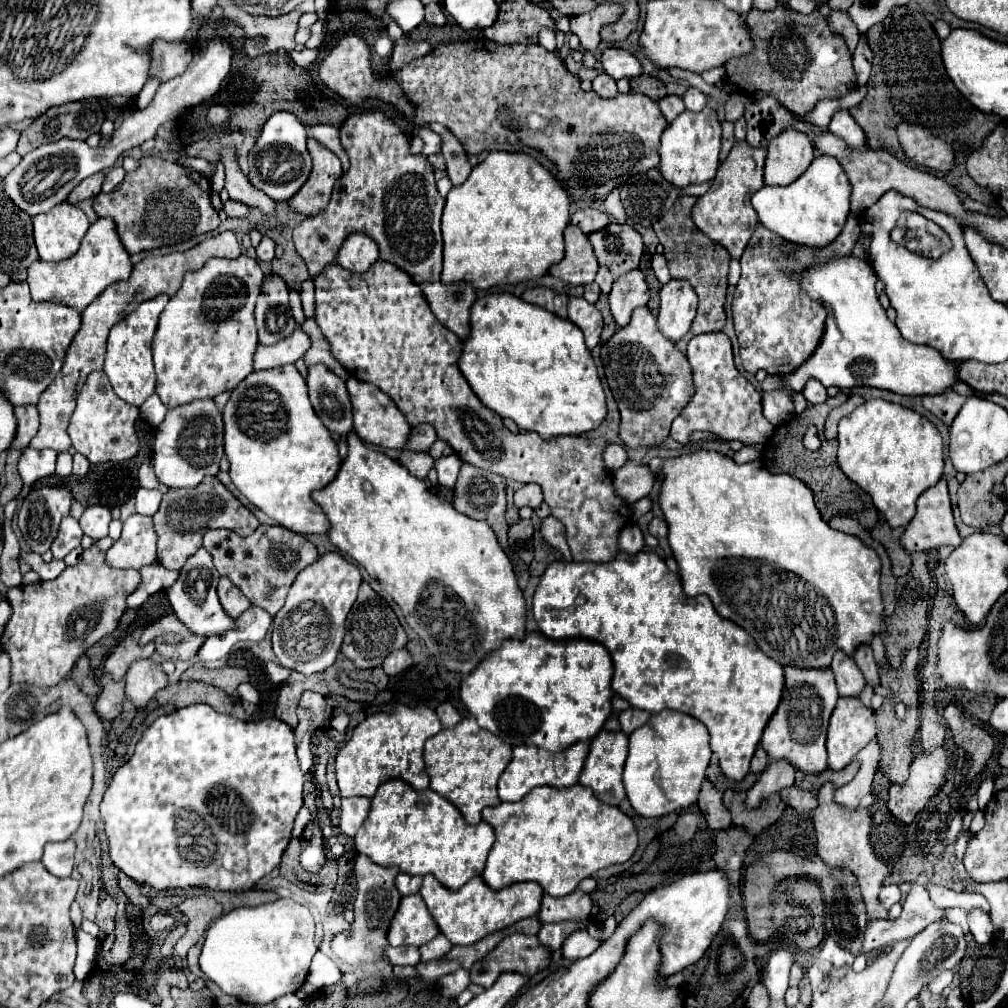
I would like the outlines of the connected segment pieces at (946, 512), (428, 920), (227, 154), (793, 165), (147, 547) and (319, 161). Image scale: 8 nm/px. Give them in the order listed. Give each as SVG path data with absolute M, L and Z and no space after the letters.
M939 479L937 485L929 487L917 499L917 513L909 521L909 525L905 527L905 533L901 537L901 545L907 551L927 551L927 549L935 549L935 547L941 547L941 545L953 545L953 547L957 547L959 543L961 543L961 537L959 537L955 521L953 521L951 501L949 501L949 493L947 493L947 481Z
M409 895L401 899L401 905L393 917L387 939L391 945L415 945L421 947L441 933L433 915L425 907L421 895Z
M223 149L221 151L223 157L223 165L227 169L227 177L225 177L225 191L229 193L231 199L245 203L247 207L255 207L261 213L265 213L267 217L275 217L275 201L269 199L265 193L257 191L251 187L251 183L247 181L247 177L243 175L243 171L237 167L235 161L235 151L233 149Z
M785 129L775 135L767 145L765 159L765 183L789 185L801 175L815 159L813 141L795 129Z
M135 513L123 523L123 533L105 553L105 561L117 569L141 569L155 563L155 543L153 519Z
M315 139L307 141L307 149L313 159L313 171L305 187L301 187L293 195L293 199L289 199L289 207L293 213L311 217L325 211L331 197L331 189L343 171L339 157L333 151L325 149L321 143L317 143Z

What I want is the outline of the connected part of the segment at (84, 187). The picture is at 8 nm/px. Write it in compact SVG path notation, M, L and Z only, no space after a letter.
M101 171L95 173L95 175L91 175L89 179L85 179L81 185L77 185L77 187L69 193L67 201L69 201L71 205L75 205L75 203L79 203L79 201L83 201L83 199L91 199L93 195L97 195L97 193L101 191L103 181L105 181L105 175L103 175Z

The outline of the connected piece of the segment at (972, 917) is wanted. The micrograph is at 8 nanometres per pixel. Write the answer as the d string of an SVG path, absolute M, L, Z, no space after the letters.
M973 909L973 911L969 911L967 921L969 921L969 931L977 939L977 943L985 945L993 939L993 923L991 923L991 915L987 911Z

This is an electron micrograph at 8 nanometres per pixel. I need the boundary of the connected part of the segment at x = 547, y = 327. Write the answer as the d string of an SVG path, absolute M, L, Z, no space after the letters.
M493 293L471 307L469 335L463 339L459 369L485 407L513 419L521 431L537 431L543 439L553 435L581 435L595 429L607 409L605 393L595 363L583 341L583 331L569 319L561 319L511 293Z

